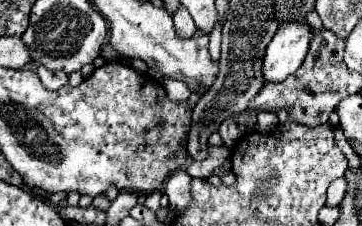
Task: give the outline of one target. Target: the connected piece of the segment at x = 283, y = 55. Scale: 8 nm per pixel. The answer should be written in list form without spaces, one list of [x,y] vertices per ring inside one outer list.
[[[283,24],[267,46],[263,58],[265,82],[281,82],[291,76],[309,52],[315,32],[309,24]]]

